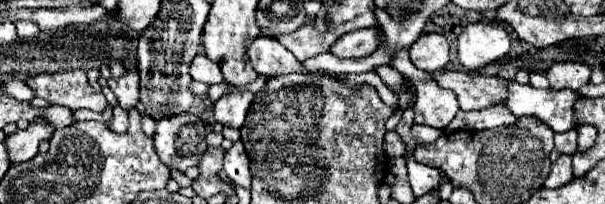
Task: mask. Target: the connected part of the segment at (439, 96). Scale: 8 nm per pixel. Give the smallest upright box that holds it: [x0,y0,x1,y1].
[414,79,460,129]

